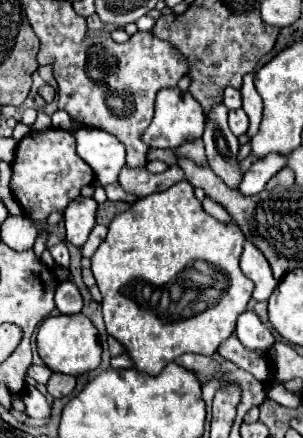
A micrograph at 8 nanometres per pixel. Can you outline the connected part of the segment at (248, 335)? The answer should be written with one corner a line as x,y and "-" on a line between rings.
244,312
236,324
236,336
248,350
270,350
274,346
274,336
270,330
260,322
254,312

